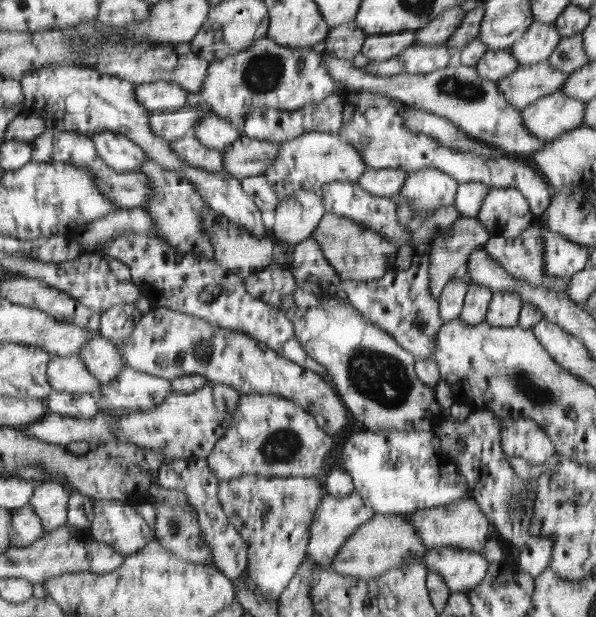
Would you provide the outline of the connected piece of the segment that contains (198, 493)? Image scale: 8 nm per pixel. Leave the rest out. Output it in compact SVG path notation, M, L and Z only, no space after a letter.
M176 459L171 463L165 463L161 467L157 478L157 484L169 490L181 490L186 494L188 502L194 507L199 518L201 534L205 544L211 550L212 567L224 573L231 582L246 574L249 546L226 517L220 504L219 492L222 480L216 476L211 466L205 459Z

